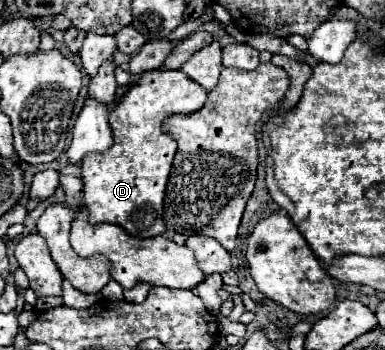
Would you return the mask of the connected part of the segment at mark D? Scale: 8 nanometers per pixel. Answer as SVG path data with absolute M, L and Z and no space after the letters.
M180 70L142 72L110 112L114 144L104 154L86 156L82 162L84 204L88 204L88 222L110 222L122 226L128 234L150 238L164 234L162 204L176 154L176 140L160 132L164 118L172 114L190 114L204 106L206 90L188 80Z

